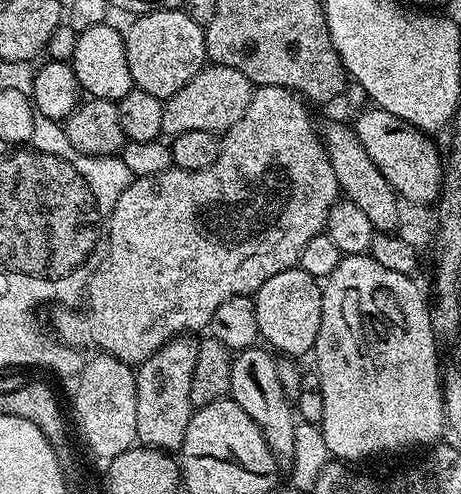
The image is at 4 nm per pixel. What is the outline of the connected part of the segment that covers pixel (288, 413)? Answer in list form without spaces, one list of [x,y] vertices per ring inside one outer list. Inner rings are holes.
[[[268,347],[242,348],[233,356],[229,396],[259,426],[271,454],[282,465],[289,464],[297,452],[298,417],[295,408],[279,383],[278,357]]]

